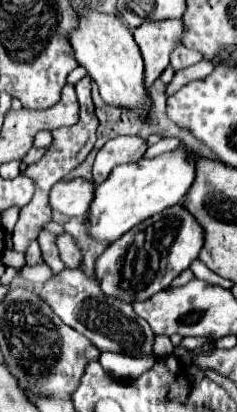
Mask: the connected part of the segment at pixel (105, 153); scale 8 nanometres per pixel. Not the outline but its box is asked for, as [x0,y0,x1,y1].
[94,137,146,183]

